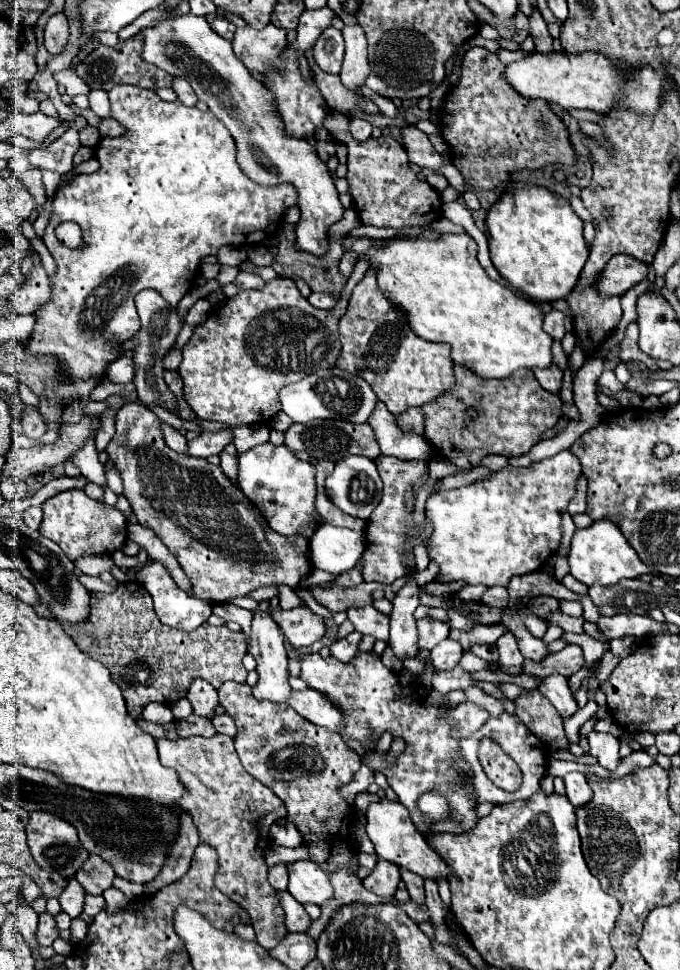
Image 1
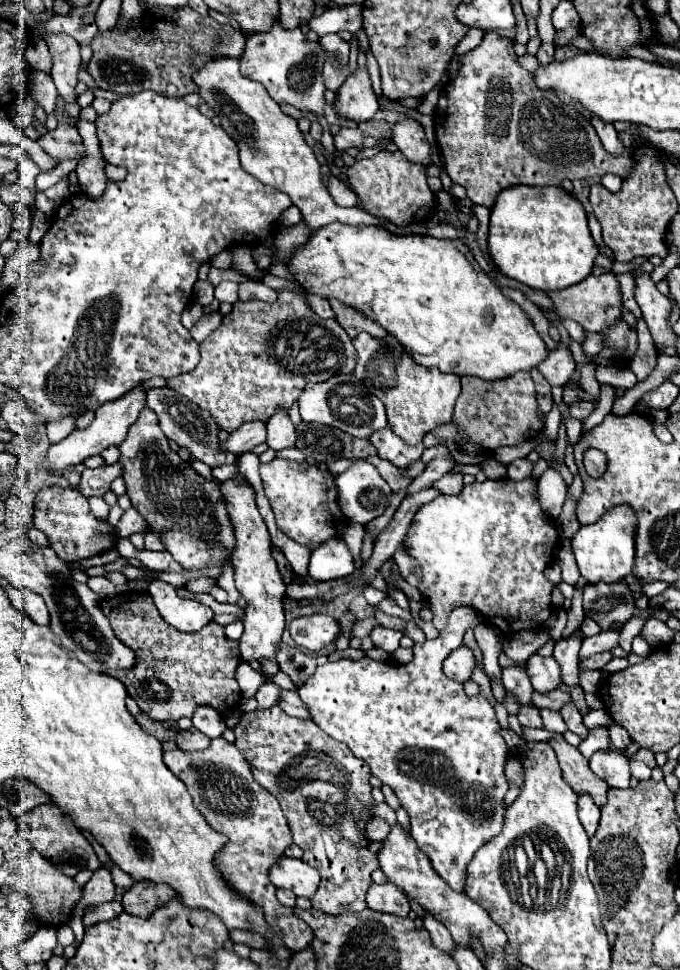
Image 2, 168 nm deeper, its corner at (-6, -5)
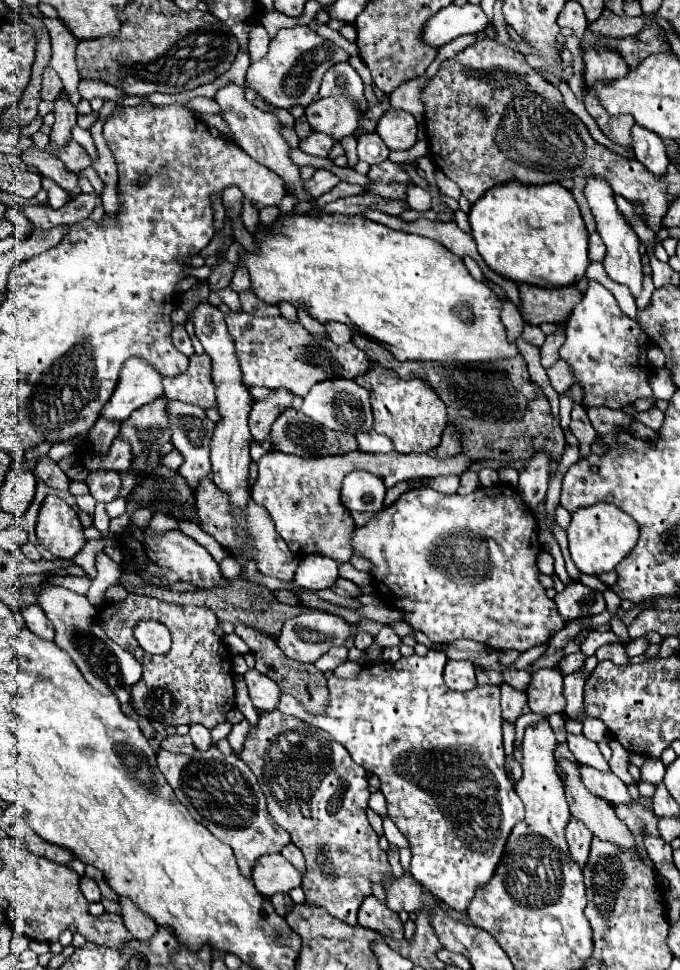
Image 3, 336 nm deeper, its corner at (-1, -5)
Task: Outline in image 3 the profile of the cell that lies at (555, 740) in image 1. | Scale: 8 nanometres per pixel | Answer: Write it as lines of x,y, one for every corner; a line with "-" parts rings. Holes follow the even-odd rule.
558,759
558,765
562,769
566,799
570,805
570,813
576,819
582,819
582,823
600,839
620,843
620,847
630,847
634,843
628,827
620,823
610,803
602,801
598,795
586,789
580,777
580,767
568,759

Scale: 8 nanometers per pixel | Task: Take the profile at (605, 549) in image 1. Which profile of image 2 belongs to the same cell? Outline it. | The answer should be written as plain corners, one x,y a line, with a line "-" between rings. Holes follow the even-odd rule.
617,505
613,507
613,511
607,511
597,523
579,527
571,543
578,569
588,583
616,583
622,581
625,575
633,573
635,527
635,515
627,505

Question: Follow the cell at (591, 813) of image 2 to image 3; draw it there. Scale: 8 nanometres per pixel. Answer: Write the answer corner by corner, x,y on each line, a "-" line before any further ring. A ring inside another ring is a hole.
570,819
568,827
566,827
566,839
570,845
570,855
572,859
584,867
586,859
588,859
588,851
590,851
590,841
592,841
592,833
588,831
588,827
582,825
582,821
578,819

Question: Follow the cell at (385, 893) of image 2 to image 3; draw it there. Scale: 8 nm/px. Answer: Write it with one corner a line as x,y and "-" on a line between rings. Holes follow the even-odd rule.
368,895
362,901
362,905
358,909
358,923
362,927
370,927
374,931
380,931
382,935
392,937
392,939
404,937
404,927
402,927
398,913
390,911
386,907
386,903
378,901
374,895

